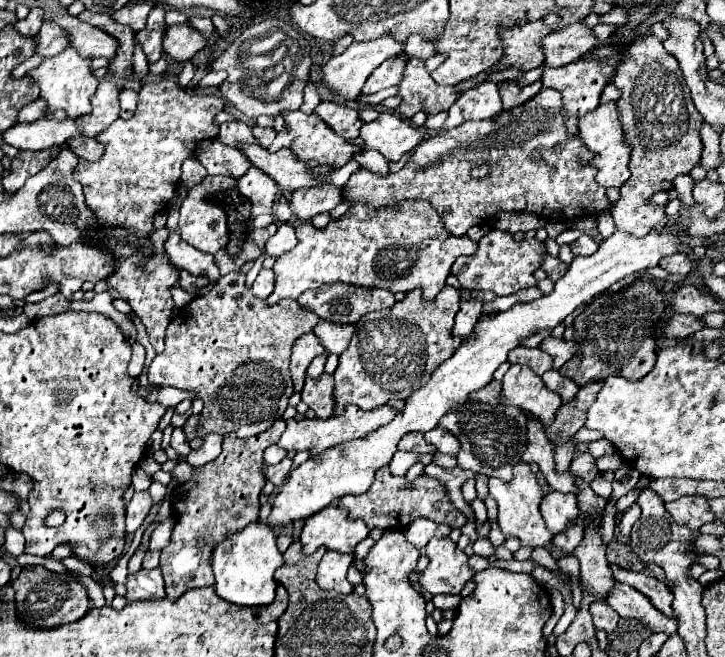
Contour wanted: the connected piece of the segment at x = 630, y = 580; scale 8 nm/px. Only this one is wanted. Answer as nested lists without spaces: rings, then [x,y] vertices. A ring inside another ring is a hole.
[[[615,564],[609,566],[615,580],[621,584],[629,584],[635,590],[639,590],[643,596],[647,596],[665,616],[673,618],[673,610],[671,610],[671,602],[673,602],[673,594],[667,590],[667,586],[663,582],[659,582],[655,576],[647,576],[643,572],[631,572],[625,568],[619,568]]]

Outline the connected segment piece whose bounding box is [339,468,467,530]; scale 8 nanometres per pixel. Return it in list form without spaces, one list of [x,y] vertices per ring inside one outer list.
[[[381,468],[369,486],[365,494],[359,496],[343,496],[339,500],[339,506],[349,512],[349,520],[363,520],[369,528],[405,528],[415,518],[429,518],[437,524],[449,524],[451,528],[461,528],[465,524],[465,516],[451,504],[445,488],[439,484],[439,480],[429,478],[421,474],[411,486],[405,484],[405,478],[391,476],[389,468]]]

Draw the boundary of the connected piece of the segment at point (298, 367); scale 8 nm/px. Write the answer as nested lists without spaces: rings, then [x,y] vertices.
[[[309,332],[305,336],[301,336],[295,344],[293,344],[293,354],[291,354],[291,376],[293,376],[293,384],[295,390],[301,392],[303,390],[303,380],[305,380],[305,370],[311,364],[311,360],[319,354],[323,354],[325,348],[321,346],[319,338]]]

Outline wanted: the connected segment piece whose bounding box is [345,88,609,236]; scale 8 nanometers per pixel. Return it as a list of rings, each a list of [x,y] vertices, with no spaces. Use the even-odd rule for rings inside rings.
[[[541,88],[541,92],[535,94],[531,100],[503,110],[495,118],[467,120],[465,124],[459,124],[451,130],[445,130],[443,134],[423,140],[399,172],[389,172],[381,176],[361,168],[345,184],[345,198],[353,204],[371,204],[373,208],[389,206],[405,198],[427,200],[443,218],[447,232],[455,236],[467,234],[471,226],[485,224],[499,212],[529,212],[549,218],[550,221],[571,221],[575,216],[603,212],[609,208],[609,198],[605,196],[605,188],[599,186],[595,180],[595,156],[585,148],[585,144],[581,144],[579,136],[567,136],[565,122],[567,120],[561,104],[561,92],[555,92],[555,88]],[[477,166],[485,166],[489,174],[485,178],[473,178],[471,170]]]

